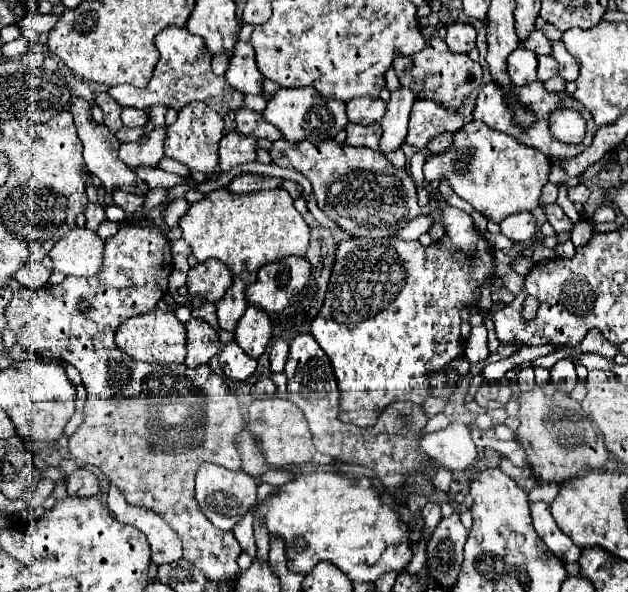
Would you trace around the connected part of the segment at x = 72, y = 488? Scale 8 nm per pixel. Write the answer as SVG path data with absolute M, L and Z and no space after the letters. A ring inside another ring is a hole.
M79 468L77 472L73 472L67 478L67 492L73 498L93 498L101 492L101 486L99 486L99 480L93 472Z

